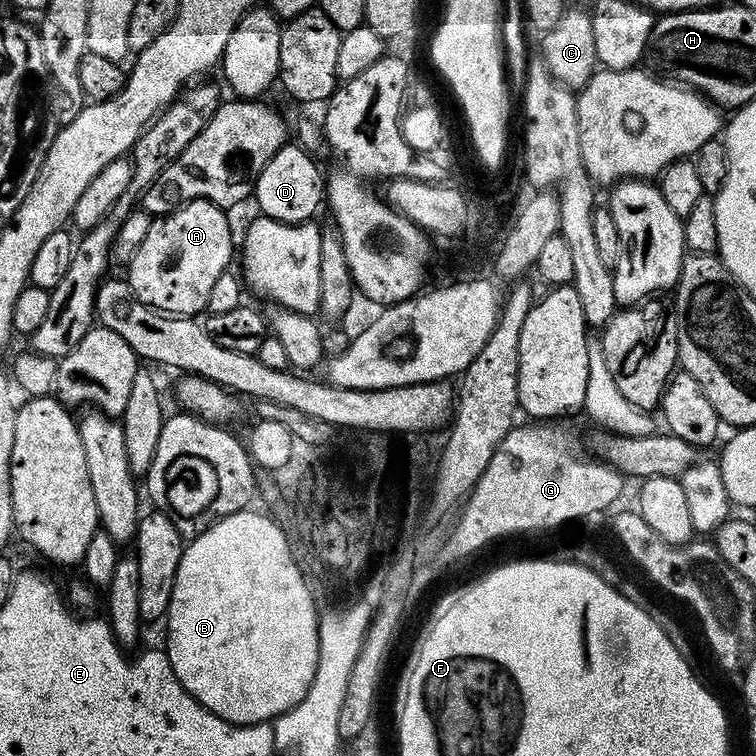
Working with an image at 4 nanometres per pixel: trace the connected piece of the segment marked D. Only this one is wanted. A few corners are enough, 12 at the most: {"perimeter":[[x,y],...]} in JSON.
{"perimeter":[[289,142],[258,174],[259,215],[303,224],[326,200],[316,156]]}

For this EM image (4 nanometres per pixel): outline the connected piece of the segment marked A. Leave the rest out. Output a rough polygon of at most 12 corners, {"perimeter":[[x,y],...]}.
{"perimeter":[[214,202],[153,219],[126,268],[136,298],[203,313],[231,265]]}

